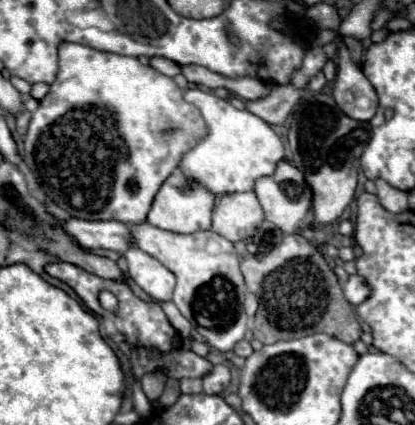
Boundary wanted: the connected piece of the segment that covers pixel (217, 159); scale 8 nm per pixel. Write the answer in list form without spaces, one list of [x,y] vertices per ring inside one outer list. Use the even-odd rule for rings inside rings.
[[[199,87],[185,91],[185,101],[195,105],[207,125],[207,135],[189,149],[181,161],[179,169],[185,177],[199,181],[207,191],[215,195],[235,193],[235,191],[253,191],[253,185],[259,177],[271,175],[275,165],[283,159],[283,143],[275,131],[257,115],[247,109],[237,109],[229,101],[219,99]]]

